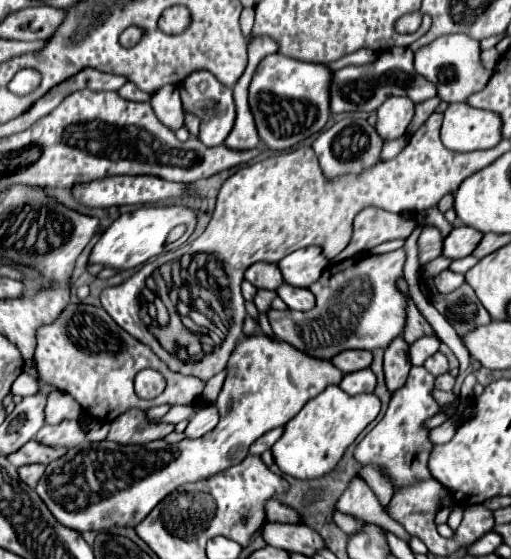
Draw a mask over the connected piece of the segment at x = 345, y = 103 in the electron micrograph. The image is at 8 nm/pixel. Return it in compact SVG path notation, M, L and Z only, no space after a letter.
M392 47L370 65L344 67L340 71L334 71L334 81L330 91L332 91L332 103L330 103L332 113L350 113L350 111L372 113L390 95L404 95L410 97L414 103L422 103L438 95L436 85L414 71L414 53L408 47Z

